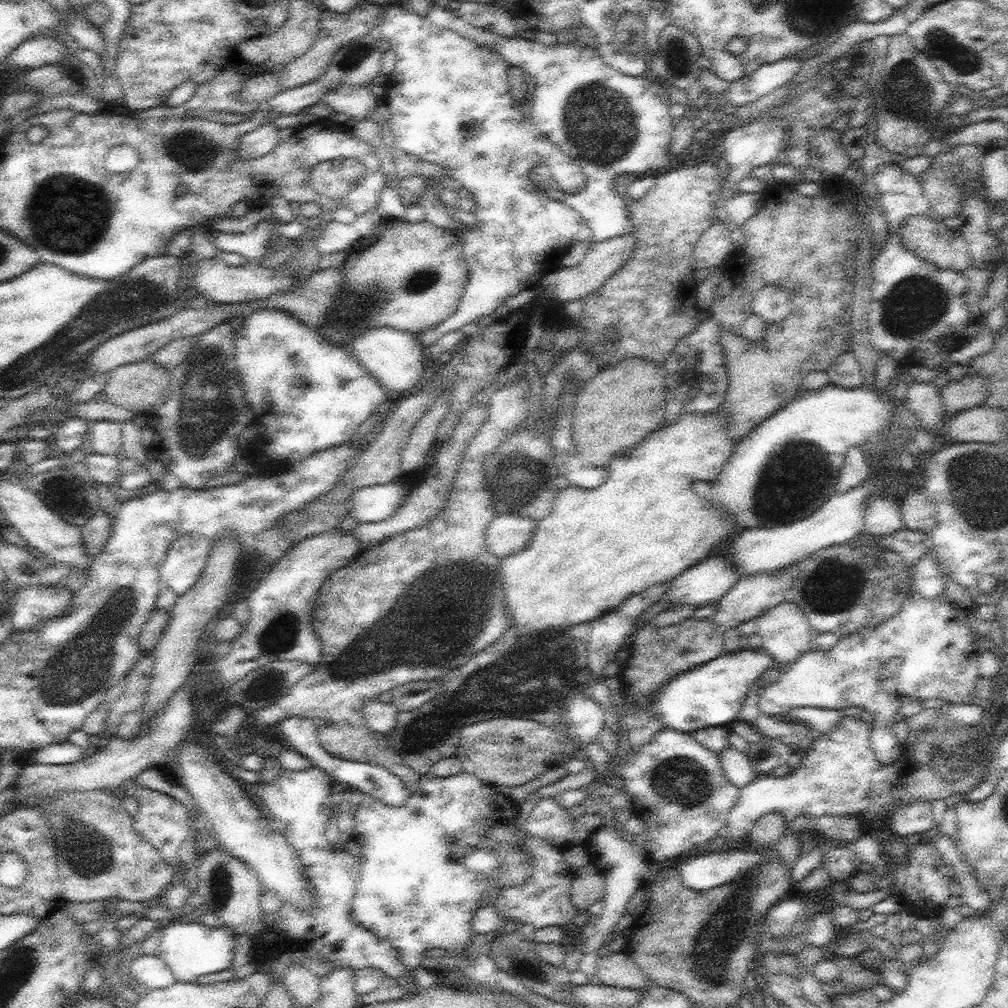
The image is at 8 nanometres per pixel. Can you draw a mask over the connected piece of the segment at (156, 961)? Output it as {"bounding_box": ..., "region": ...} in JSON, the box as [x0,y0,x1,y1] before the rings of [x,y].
{"bounding_box":[131,955,176,991],"region":[[[139,955],[131,964],[131,973],[143,982],[149,991],[166,988],[176,982],[172,969],[157,955]]]}

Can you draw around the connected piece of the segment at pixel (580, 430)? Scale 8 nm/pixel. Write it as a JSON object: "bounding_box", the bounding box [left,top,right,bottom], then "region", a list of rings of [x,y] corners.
{"bounding_box":[573,357,666,466],"region":[[[634,357],[610,365],[579,390],[573,412],[573,439],[585,462],[608,466],[613,455],[640,444],[663,424],[666,414],[664,363]]]}

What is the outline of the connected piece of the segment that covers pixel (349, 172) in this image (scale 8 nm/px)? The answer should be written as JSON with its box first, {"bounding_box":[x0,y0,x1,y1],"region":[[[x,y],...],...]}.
{"bounding_box":[311,159,354,198],"region":[[[334,159],[324,161],[314,167],[311,174],[312,186],[319,196],[342,198],[354,190],[354,160]]]}

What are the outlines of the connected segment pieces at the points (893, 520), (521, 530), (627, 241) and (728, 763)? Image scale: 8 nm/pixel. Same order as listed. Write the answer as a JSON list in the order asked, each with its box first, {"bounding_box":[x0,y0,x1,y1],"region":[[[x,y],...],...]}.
[{"bounding_box":[865,494,904,537],"region":[[[875,494],[869,498],[865,512],[865,532],[876,537],[885,537],[904,528],[901,504],[890,496]]]},{"bounding_box":[486,515,537,559],"region":[[[498,515],[488,525],[486,544],[499,559],[512,556],[528,546],[534,536],[537,520],[518,515]]]},{"bounding_box":[539,231,636,304],"region":[[[632,231],[626,236],[606,240],[592,246],[580,263],[572,268],[562,268],[560,270],[544,273],[539,285],[553,286],[557,297],[560,297],[566,304],[574,299],[585,298],[588,294],[600,290],[601,286],[616,275],[616,271],[622,269],[628,258],[632,256],[636,249],[636,236]]]},{"bounding_box":[719,745,758,788],"region":[[[730,745],[719,756],[728,780],[738,788],[744,788],[758,778],[756,769],[752,767],[746,752],[738,752]]]}]

